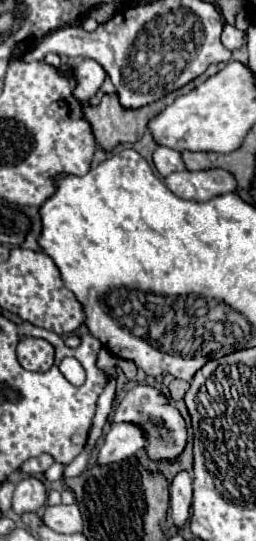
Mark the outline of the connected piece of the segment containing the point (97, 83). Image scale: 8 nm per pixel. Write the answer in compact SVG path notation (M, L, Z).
M86 58L78 68L76 68L76 78L78 78L78 86L74 90L74 96L84 102L84 100L90 100L102 86L104 82L104 68L92 60L92 58Z

